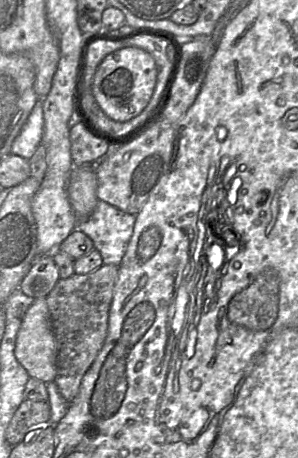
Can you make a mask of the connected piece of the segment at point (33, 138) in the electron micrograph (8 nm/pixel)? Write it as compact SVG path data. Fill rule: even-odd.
M38 99L20 132L14 139L10 153L29 160L38 145L42 143L43 133L44 119L42 100Z

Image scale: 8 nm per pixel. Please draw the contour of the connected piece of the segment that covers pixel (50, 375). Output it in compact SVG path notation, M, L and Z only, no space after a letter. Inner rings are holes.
M46 298L34 299L17 334L15 356L30 378L49 383L56 376L56 354Z

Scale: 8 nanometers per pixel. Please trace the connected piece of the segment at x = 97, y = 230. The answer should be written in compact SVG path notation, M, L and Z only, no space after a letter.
M98 199L90 217L78 222L76 229L85 233L101 254L103 264L119 267L133 233L135 215Z

